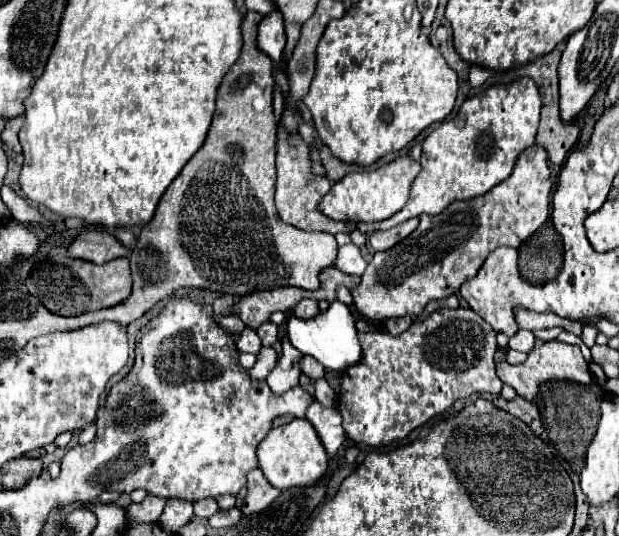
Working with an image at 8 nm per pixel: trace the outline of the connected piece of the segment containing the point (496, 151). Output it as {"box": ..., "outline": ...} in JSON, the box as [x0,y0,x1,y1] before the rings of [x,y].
{"box":[357,77,541,235],"outline":[[[521,77],[507,85],[493,85],[487,91],[467,99],[455,118],[456,125],[453,121],[443,121],[423,141],[423,169],[413,181],[407,205],[385,221],[357,225],[357,229],[365,235],[371,235],[373,231],[389,229],[401,221],[419,217],[421,213],[437,215],[455,199],[473,199],[485,195],[511,175],[519,153],[535,143],[539,109],[541,97],[535,81],[529,77]]]}

